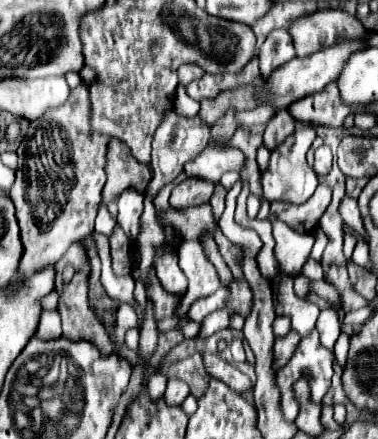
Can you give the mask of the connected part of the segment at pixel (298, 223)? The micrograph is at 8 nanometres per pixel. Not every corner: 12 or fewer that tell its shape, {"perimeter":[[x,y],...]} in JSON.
{"perimeter":[[319,185],[305,205],[271,203],[271,217],[311,233],[331,201]]}

